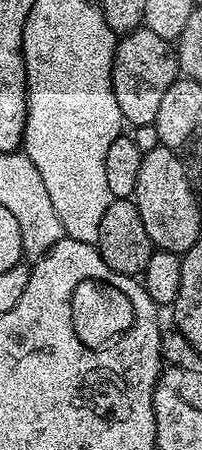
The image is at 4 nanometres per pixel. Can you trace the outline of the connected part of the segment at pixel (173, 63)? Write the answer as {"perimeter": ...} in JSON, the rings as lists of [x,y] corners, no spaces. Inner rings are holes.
{"perimeter":[[[140,26],[134,32],[126,33],[115,45],[115,57],[113,58],[113,94],[117,94],[117,106],[121,106],[121,114],[128,125],[154,124],[157,118],[157,110],[161,107],[161,98],[169,86],[180,75],[179,57],[172,41],[158,37],[153,30]]]}

